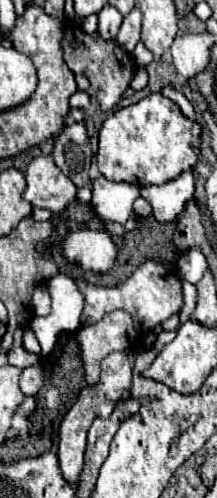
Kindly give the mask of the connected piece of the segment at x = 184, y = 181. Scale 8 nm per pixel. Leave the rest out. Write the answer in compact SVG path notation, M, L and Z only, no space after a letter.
M185 170L175 180L161 186L143 186L141 196L153 206L153 216L159 222L167 222L175 220L183 212L187 200L193 198L193 190L195 176L191 170Z

